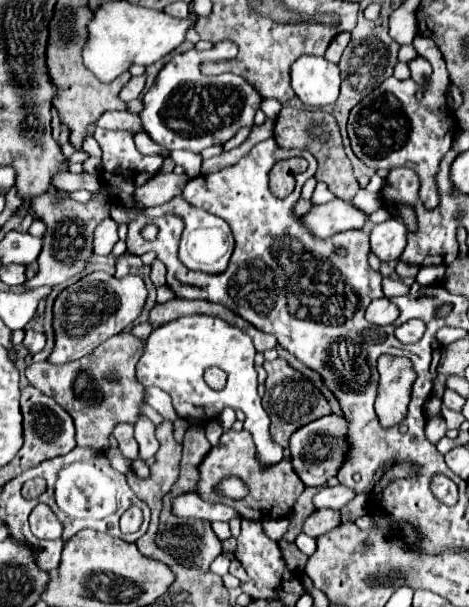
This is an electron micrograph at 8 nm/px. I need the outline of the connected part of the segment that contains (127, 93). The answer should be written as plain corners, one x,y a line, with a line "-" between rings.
136,76
136,78
130,78
130,82
122,88
120,92
120,98
124,102
130,102
134,98
140,98
142,90
144,90
144,82
146,82
146,76

